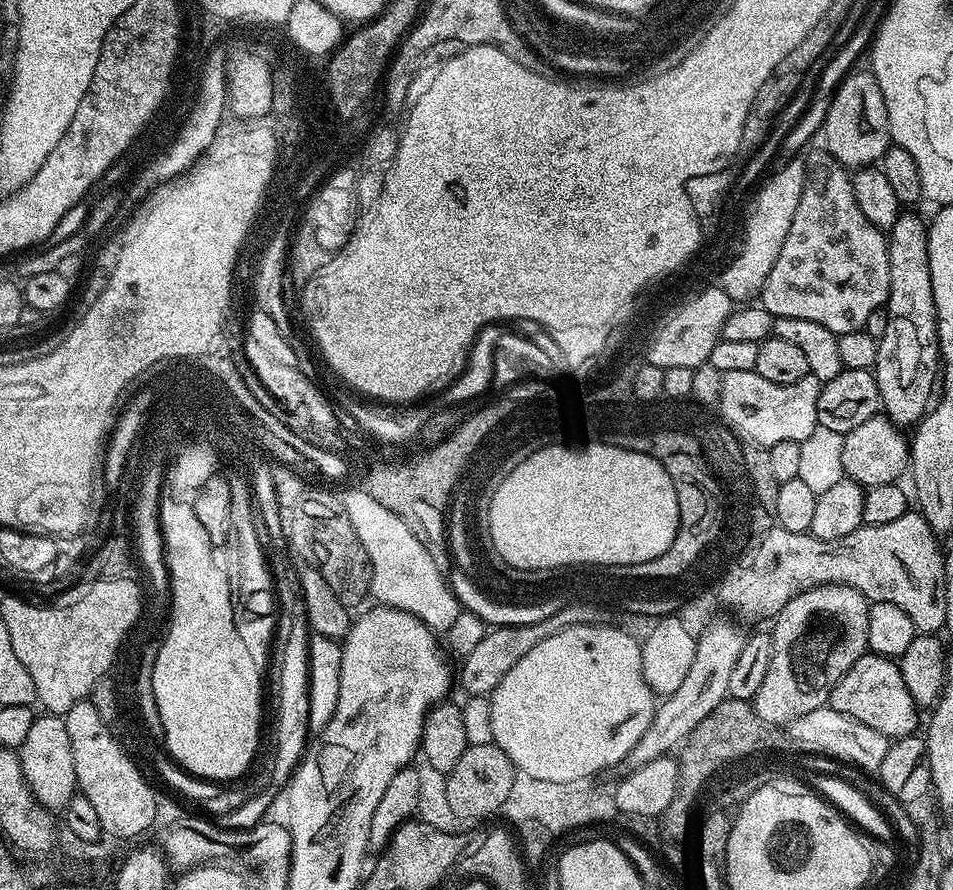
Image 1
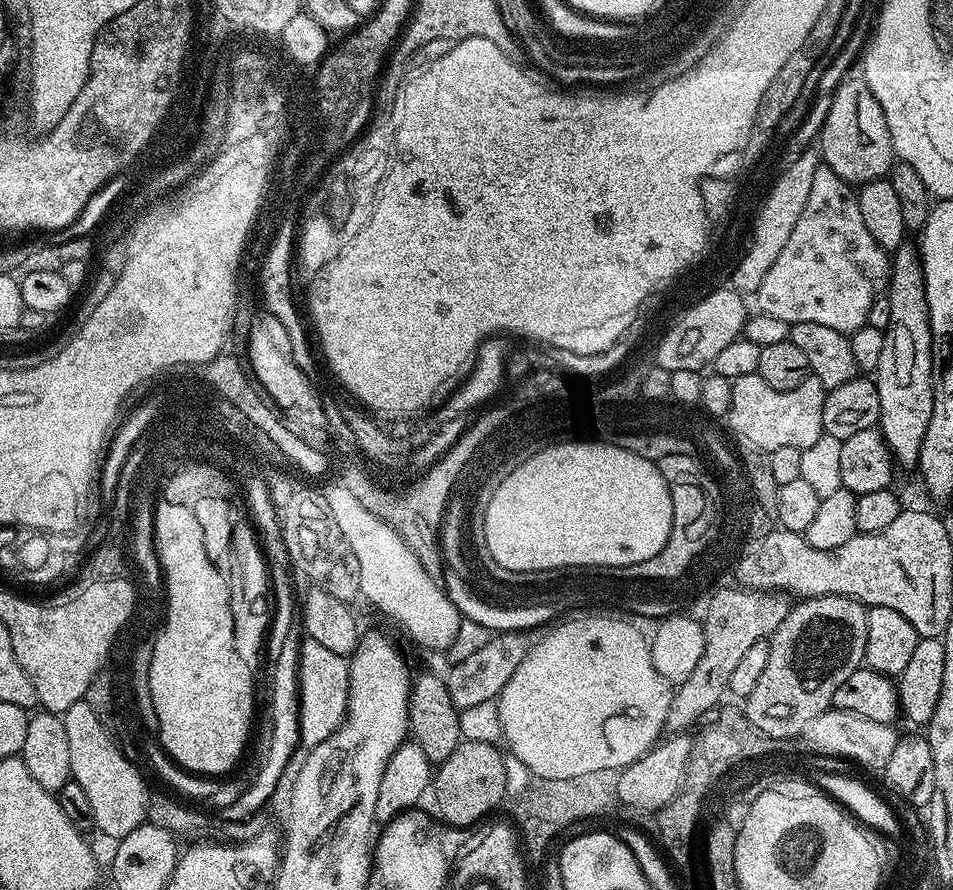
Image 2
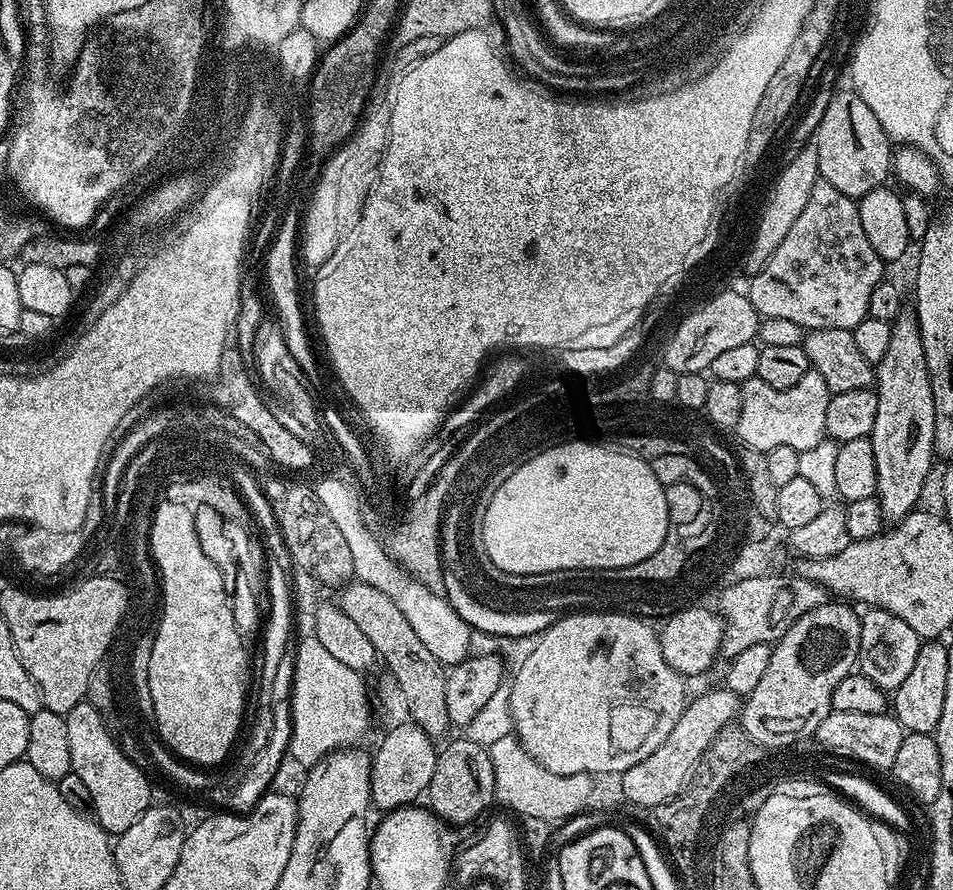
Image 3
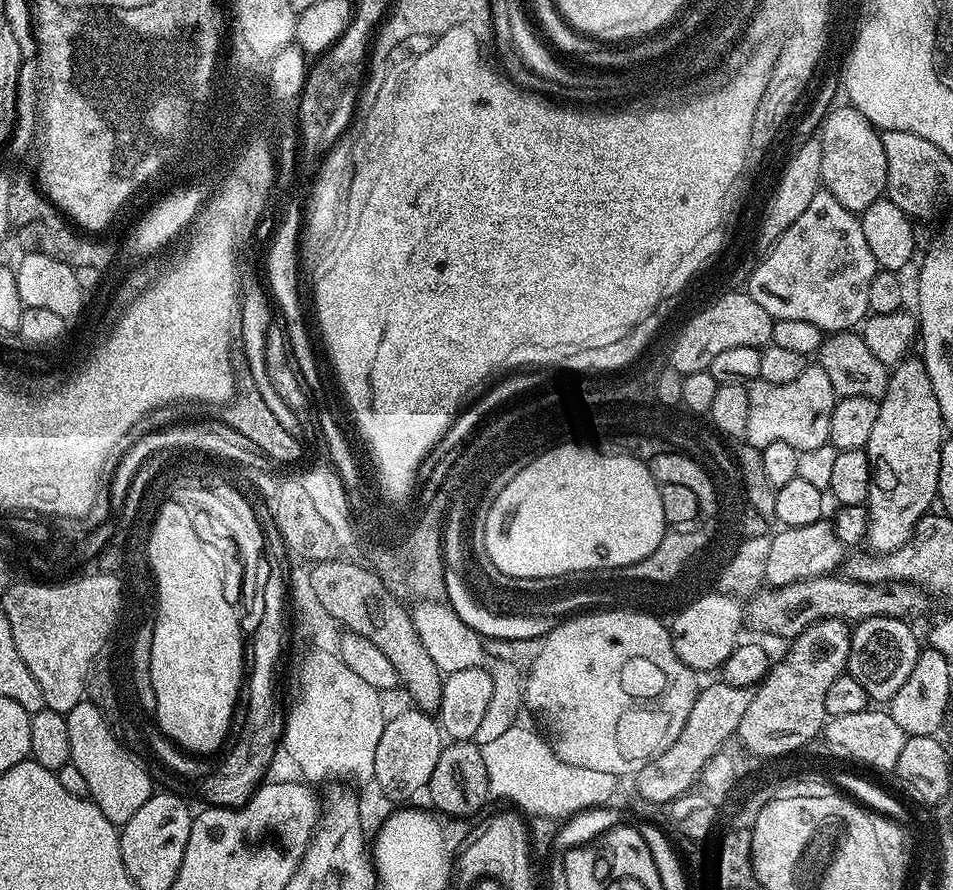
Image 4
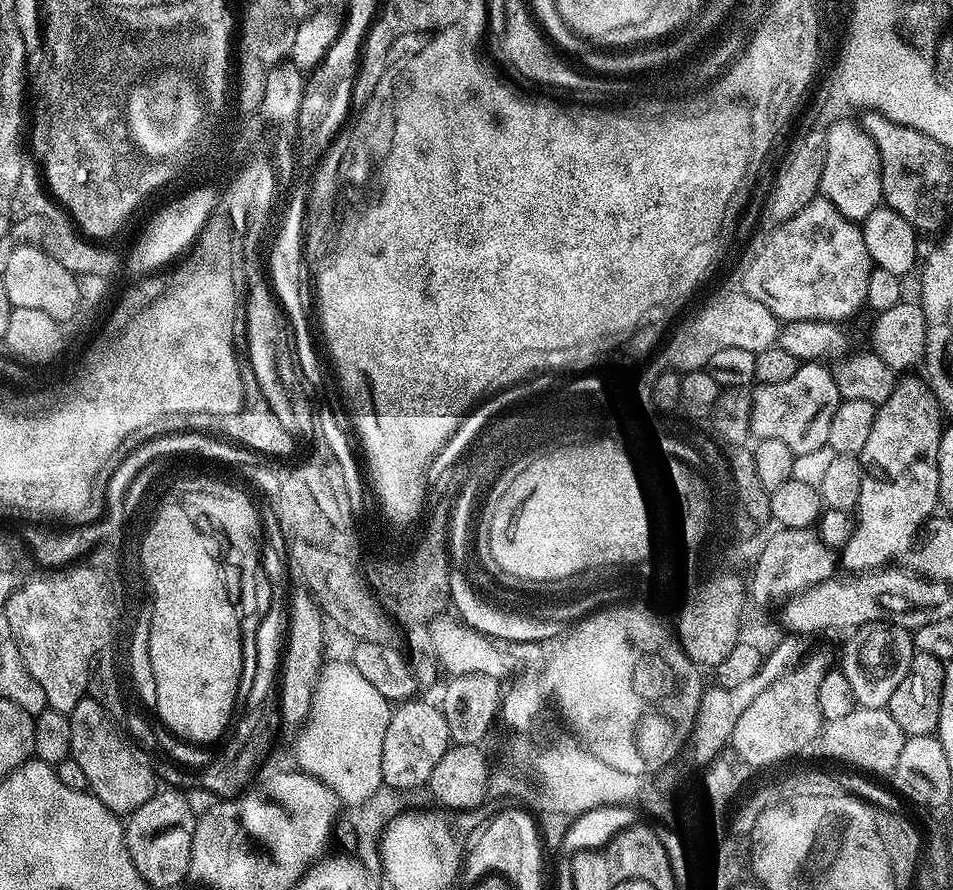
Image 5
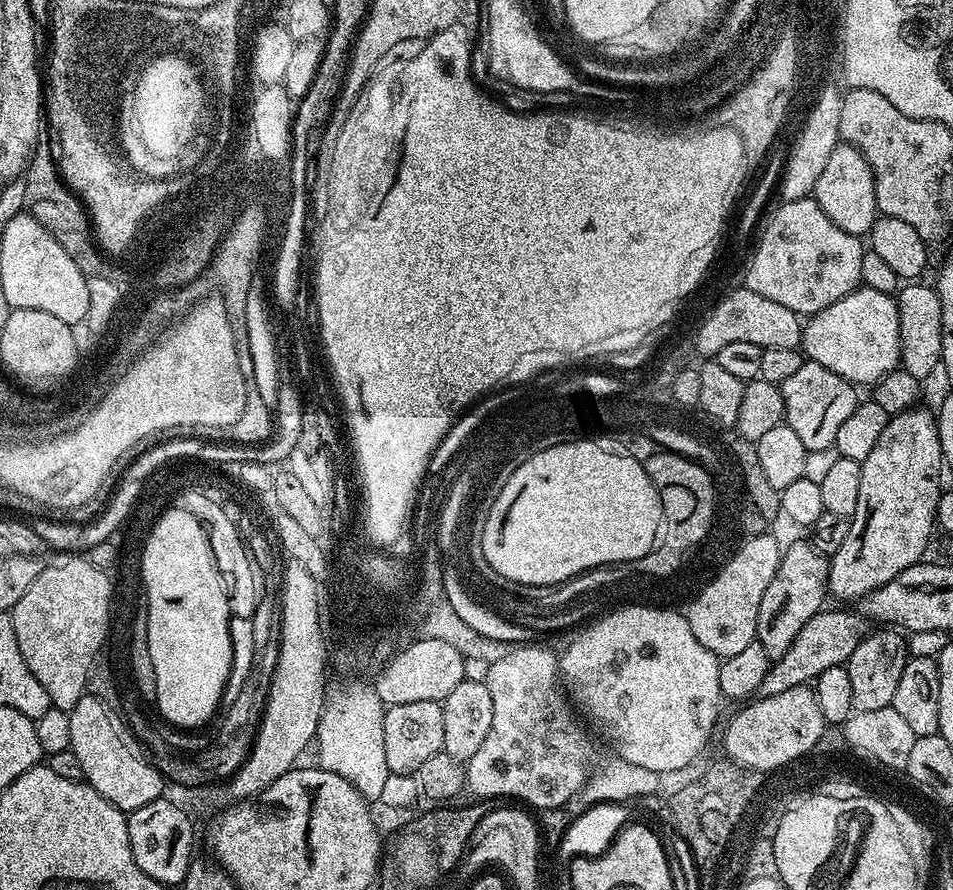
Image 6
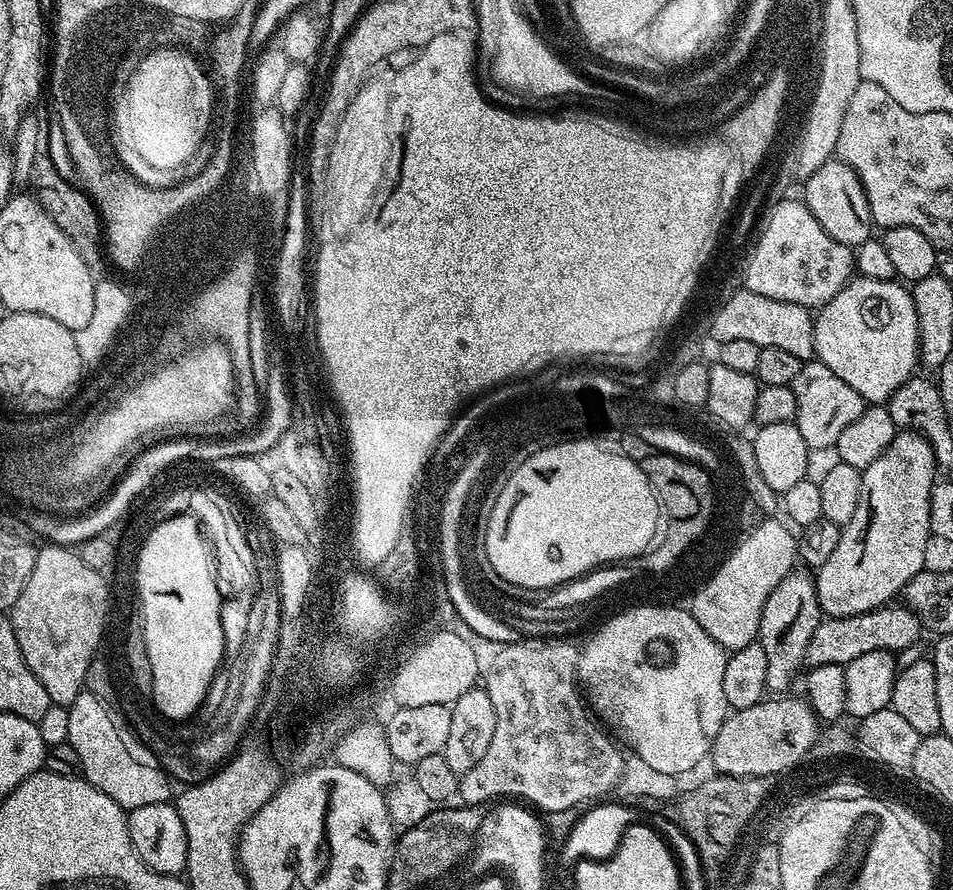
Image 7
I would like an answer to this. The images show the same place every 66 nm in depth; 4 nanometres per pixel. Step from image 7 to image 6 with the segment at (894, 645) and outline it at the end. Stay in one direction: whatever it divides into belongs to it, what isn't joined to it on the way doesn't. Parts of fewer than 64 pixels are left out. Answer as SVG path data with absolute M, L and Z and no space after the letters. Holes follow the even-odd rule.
M822 610L814 614L814 618L806 622L798 638L794 638L790 650L786 650L784 656L777 657L771 663L760 687L763 695L773 696L782 694L782 690L811 685L816 676L822 674L822 670L830 670L830 666L839 664L847 665L850 654L854 654L854 650L858 650L860 643L869 635L869 621L855 611L852 611L853 613L828 611Z

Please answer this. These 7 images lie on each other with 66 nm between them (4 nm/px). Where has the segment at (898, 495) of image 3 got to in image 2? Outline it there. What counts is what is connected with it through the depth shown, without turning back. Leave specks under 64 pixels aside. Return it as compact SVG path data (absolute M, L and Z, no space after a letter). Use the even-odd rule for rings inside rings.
M905 242L890 256L890 275L886 295L890 302L890 322L884 329L882 355L874 373L880 403L880 433L892 451L893 461L915 469L920 463L922 438L930 426L932 409L932 335L926 306L924 265L917 249Z

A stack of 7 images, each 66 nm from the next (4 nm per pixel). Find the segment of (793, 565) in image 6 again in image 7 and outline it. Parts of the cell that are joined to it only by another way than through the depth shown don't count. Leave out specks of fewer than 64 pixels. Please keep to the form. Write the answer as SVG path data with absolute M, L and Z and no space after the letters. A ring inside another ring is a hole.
M793 570L766 598L762 606L762 618L760 619L760 635L758 643L762 650L766 650L766 686L772 694L784 694L792 684L792 679L801 671L805 663L804 655L814 638L814 630L818 630L822 613L818 594L816 593L816 581L811 575Z

